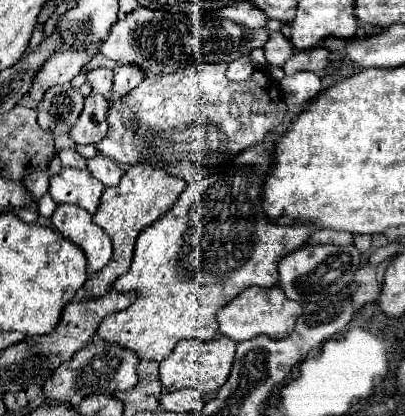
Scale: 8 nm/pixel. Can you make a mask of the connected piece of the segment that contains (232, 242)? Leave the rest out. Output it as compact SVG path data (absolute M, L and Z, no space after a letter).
M277 131L269 133L269 137L253 145L253 149L239 153L227 169L209 175L193 185L187 185L179 201L171 207L171 211L167 211L159 221L141 231L135 245L131 269L111 285L111 289L119 293L135 291L137 299L131 303L129 309L113 313L105 317L105 321L101 321L101 325L97 327L97 337L101 341L115 343L123 349L131 349L141 361L163 361L171 355L173 347L181 339L211 341L217 335L215 313L231 299L235 299L241 291L253 285L277 285L279 261L295 249L303 247L313 231L313 225L297 223L283 227L277 223L269 223L269 219L263 215L261 189L267 173L273 167L271 161L277 137Z

